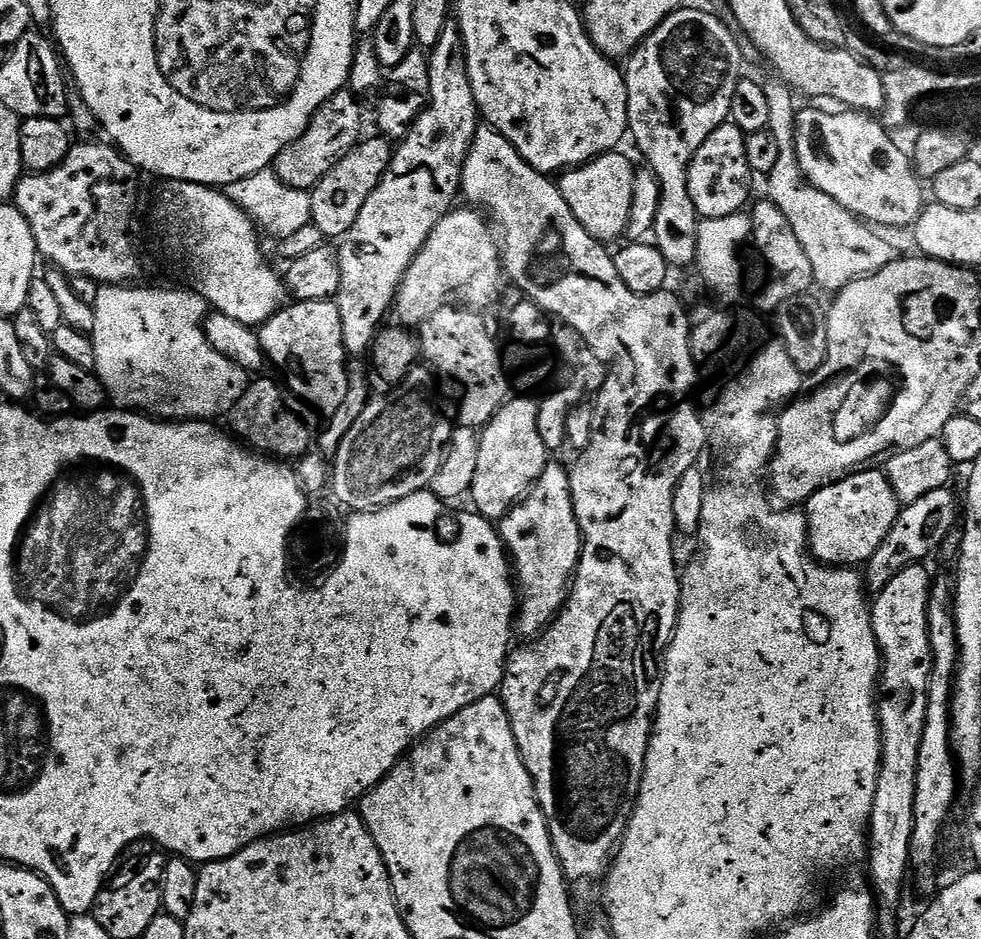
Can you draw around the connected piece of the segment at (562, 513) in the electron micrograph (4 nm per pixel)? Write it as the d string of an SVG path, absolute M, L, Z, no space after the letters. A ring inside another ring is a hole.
M550 462L533 484L528 495L499 521L498 531L514 561L514 579L518 585L518 615L515 631L528 638L539 638L552 627L572 586L572 577L580 565L584 536L574 514L572 478L563 463Z

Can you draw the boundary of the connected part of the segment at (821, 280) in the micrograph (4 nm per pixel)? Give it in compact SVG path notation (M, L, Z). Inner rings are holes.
M775 74L759 77L762 90L770 98L770 118L768 130L778 139L778 161L766 178L767 197L780 208L802 244L811 262L812 278L830 292L843 289L858 277L872 275L897 259L898 252L884 238L878 236L859 217L845 210L840 203L824 194L809 183L800 169L796 152L796 113L797 105L792 105L793 89Z

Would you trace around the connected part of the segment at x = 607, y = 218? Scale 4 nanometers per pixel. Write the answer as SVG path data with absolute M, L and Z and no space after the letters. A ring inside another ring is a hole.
M620 150L605 152L577 168L567 169L558 180L562 198L566 198L566 206L570 206L574 218L578 218L587 232L601 242L620 240L625 235L630 218L637 169L632 168L631 162L622 153Z

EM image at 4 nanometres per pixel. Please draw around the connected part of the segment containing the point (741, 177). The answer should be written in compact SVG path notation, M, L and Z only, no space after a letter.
M726 122L698 146L694 158L688 163L688 193L701 218L726 218L749 207L754 174L746 158L746 134L734 123Z

